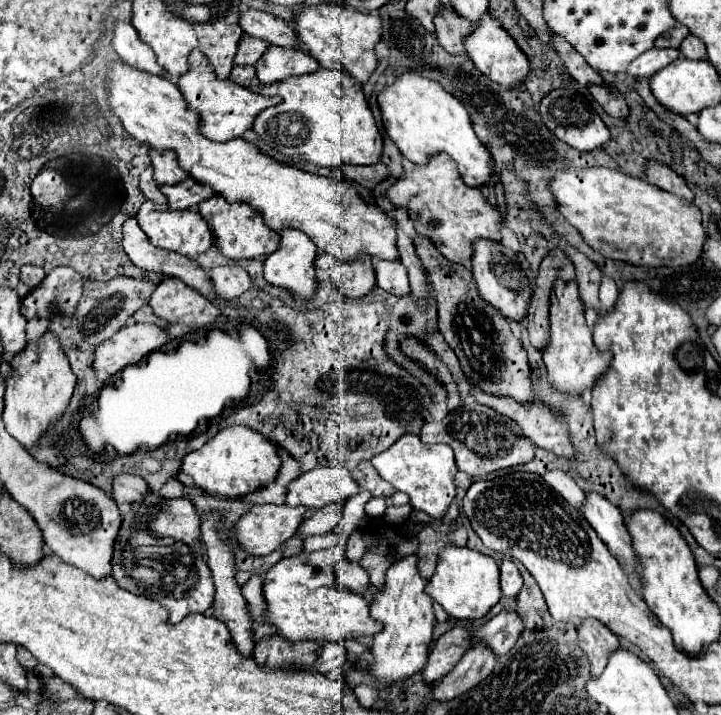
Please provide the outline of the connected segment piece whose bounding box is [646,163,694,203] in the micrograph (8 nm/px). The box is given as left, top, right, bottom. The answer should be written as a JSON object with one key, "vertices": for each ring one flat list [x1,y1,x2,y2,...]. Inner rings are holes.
{"vertices":[[648,163,648,167,646,167,646,181,650,181,652,185,656,185,656,187,660,187,664,191,670,191,670,193,682,197,686,203,694,201,694,193,688,189,686,181,680,175,676,175,666,165]]}

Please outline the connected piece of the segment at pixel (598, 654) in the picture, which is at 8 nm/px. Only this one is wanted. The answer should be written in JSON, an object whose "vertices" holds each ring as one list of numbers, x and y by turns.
{"vertices":[[584,619,578,625,578,645,590,661,592,675,602,673,608,661,608,653,618,649,618,637,596,619]]}

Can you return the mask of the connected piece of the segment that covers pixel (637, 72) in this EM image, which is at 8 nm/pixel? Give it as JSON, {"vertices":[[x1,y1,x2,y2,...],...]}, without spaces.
{"vertices":[[654,47,654,49,648,49,646,53,642,53,640,57,636,57,624,73,630,75,630,77,636,77,636,79,652,77,656,71,660,71,666,65,670,65,672,61,676,61,678,55,680,53,676,49,658,49,658,47]]}

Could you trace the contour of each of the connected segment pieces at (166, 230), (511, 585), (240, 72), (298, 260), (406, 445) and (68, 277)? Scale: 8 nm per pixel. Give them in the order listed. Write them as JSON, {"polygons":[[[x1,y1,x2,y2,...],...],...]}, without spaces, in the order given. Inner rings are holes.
{"polygons":[[[144,201,144,205,136,213,136,219,138,219,138,225,142,227,142,231,148,235,152,245,168,249,168,251,176,251,176,253,186,255,190,259,198,257,200,253,204,253,214,243,210,227,206,225,206,221,202,219,202,215,196,209,170,211,168,205,158,205,154,201]],[[444,547,438,555,436,573,426,585,426,593,438,601,444,611,452,619,480,619,484,617,498,601,500,601,500,589,504,597,516,597,522,589,522,577,518,573,518,567,506,559,498,563,490,555,482,555,478,551,458,551,458,547],[500,577,500,585,498,585]],[[244,65,244,67,232,67,232,73,230,73,230,81,242,85,242,87,248,87,248,89,254,89,260,85,258,77,256,77,256,69,252,65]],[[284,229,280,231,280,245,274,253,268,255,264,261,264,277,272,285,280,285,290,289,296,297,310,299,314,295,316,277,314,277,314,257,316,257,316,245,306,237,306,233,298,229]],[[402,435,394,445,378,453,372,459,372,465,384,481,388,481,394,489,410,497,412,509,424,511,432,519,442,519,446,515,448,505,456,497,456,487,454,487,456,463,454,463,454,453,448,445,428,445,420,441,418,435]],[[54,267,44,281,22,299,22,315,26,319,52,315,72,315,82,297,84,279,72,267]]]}

